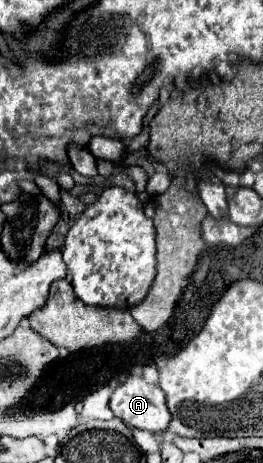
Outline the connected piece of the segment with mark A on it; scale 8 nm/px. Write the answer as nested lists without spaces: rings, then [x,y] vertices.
[[[128,376],[128,380],[114,390],[114,394],[110,398],[110,408],[112,408],[114,416],[118,416],[130,428],[144,428],[144,430],[152,430],[152,432],[162,432],[168,428],[168,424],[172,420],[162,388],[148,384],[142,376]]]

